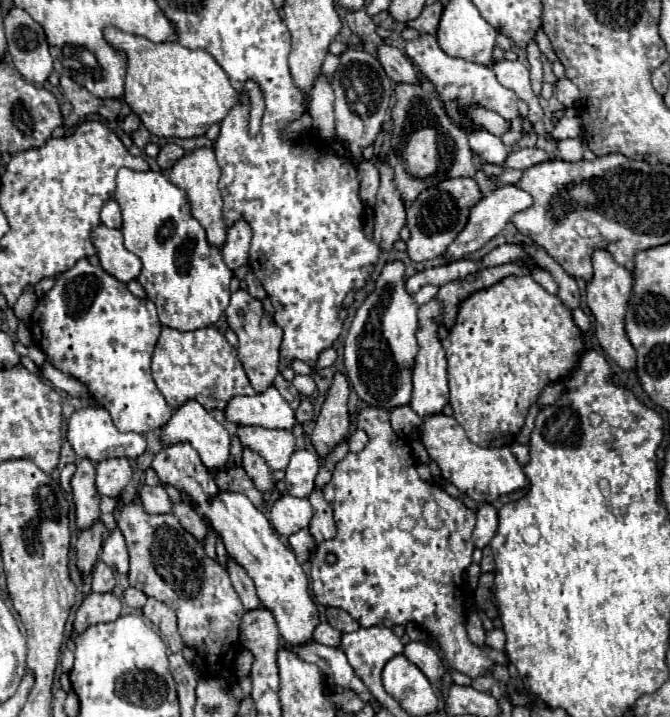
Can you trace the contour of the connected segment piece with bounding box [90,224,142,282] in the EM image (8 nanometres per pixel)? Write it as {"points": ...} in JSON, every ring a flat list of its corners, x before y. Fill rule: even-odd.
{"points":[[98,224,92,234,92,244,96,246,98,258,100,258,100,266,116,276,120,282,128,282,134,280,140,274,142,262,138,256,134,256,132,252,128,252,124,248,124,240,122,240,122,232,116,228,108,228,104,224]]}

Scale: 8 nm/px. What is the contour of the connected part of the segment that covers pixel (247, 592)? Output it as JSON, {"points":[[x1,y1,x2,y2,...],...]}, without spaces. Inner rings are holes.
{"points":[[230,560,228,564,228,574,230,574,230,580,232,580,232,586,236,590,236,594,240,596,242,604,244,604,244,610,258,610,258,608,264,608,260,598,256,596,256,590,254,590,254,584,250,580,250,576,244,572,244,568,240,568,234,560]]}

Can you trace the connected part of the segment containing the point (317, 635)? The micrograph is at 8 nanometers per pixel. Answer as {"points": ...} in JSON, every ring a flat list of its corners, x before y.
{"points":[[318,624,312,634,312,640,324,646,340,646,340,632,334,630,330,624]]}

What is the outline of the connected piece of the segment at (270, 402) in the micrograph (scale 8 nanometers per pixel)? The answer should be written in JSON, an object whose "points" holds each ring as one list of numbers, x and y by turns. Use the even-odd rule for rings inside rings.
{"points":[[268,388,264,394,256,396,236,396,226,408,226,418,232,424,262,426,268,430,292,430,296,426,296,416,290,404,276,392]]}

